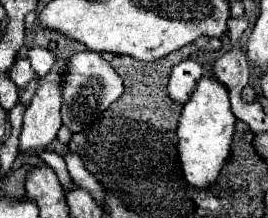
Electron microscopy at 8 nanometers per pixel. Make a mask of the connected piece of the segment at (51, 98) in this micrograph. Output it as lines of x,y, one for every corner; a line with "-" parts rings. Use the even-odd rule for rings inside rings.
59,57
55,67
41,79
31,105
23,117
23,131
19,135
19,151
41,151
55,139
61,127
61,93
59,93
59,75
65,69
67,59

